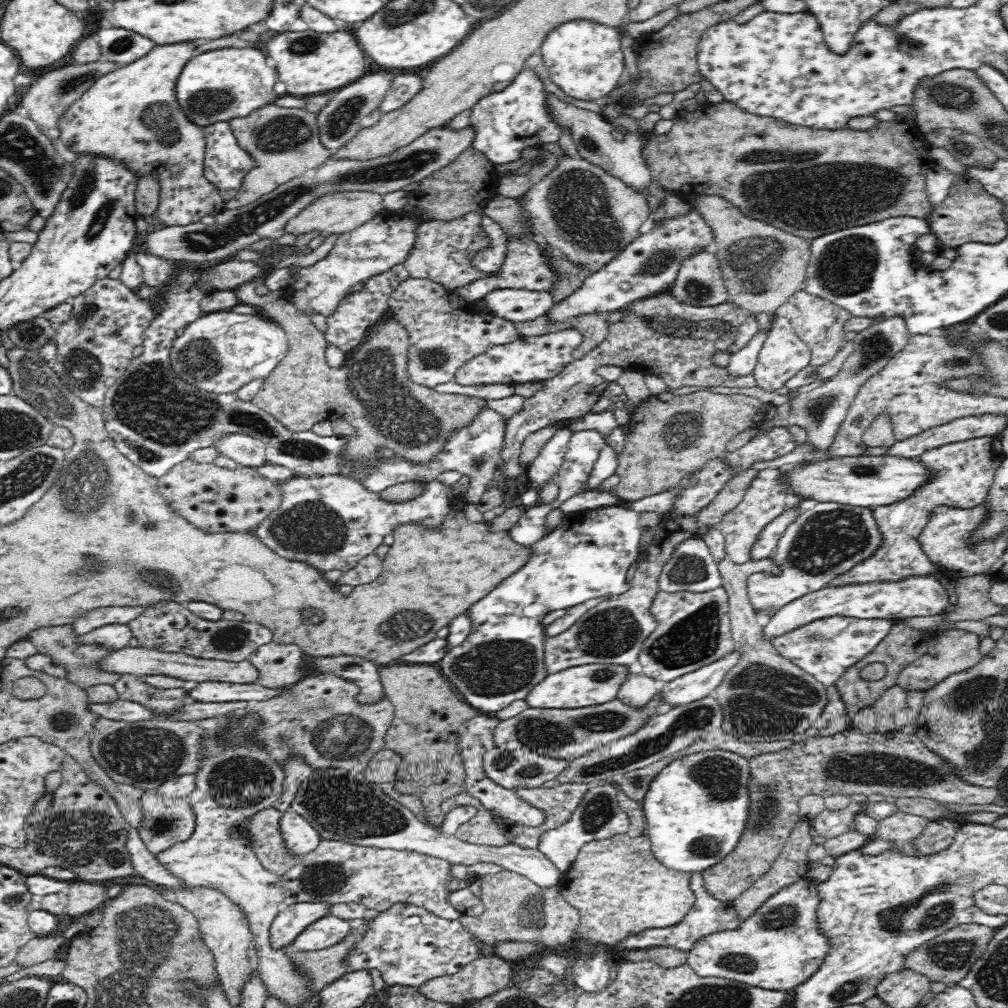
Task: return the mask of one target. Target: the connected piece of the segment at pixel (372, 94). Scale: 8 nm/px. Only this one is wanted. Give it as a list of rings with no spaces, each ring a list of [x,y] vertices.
[[[376,72],[361,76],[353,83],[343,86],[341,89],[329,94],[329,102],[316,113],[318,123],[318,134],[322,144],[335,153],[342,148],[346,142],[354,138],[361,129],[360,120],[368,116],[373,110],[379,108],[386,96],[386,90],[392,86],[392,80],[396,78],[396,72]]]

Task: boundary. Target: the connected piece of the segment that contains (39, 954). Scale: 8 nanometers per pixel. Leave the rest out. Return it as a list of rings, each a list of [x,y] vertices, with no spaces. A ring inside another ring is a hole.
[[[64,936],[35,937],[30,940],[22,949],[18,951],[13,964],[18,966],[34,966],[40,962],[46,962],[51,958],[58,957],[61,947],[65,945]]]

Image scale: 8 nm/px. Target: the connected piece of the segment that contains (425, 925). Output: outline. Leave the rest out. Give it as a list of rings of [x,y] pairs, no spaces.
[[[399,903],[389,910],[382,913],[378,912],[374,917],[370,917],[368,923],[367,932],[358,943],[355,943],[355,948],[348,952],[344,961],[346,961],[346,965],[350,965],[350,969],[355,971],[377,968],[381,972],[387,988],[392,985],[406,985],[417,988],[433,978],[456,974],[476,958],[482,957],[480,944],[473,939],[470,932],[465,930],[458,919],[440,918],[428,912],[428,910],[408,903]]]

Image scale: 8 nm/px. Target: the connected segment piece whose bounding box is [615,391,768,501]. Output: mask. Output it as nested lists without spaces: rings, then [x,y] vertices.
[[[702,391],[675,397],[672,402],[660,402],[654,397],[649,399],[631,414],[629,425],[633,432],[626,437],[624,452],[617,456],[615,473],[619,476],[619,483],[615,486],[616,495],[623,501],[637,501],[676,487],[687,475],[706,466],[709,460],[724,456],[728,441],[733,436],[748,428],[760,428],[767,410],[768,405],[746,394],[714,394]]]

